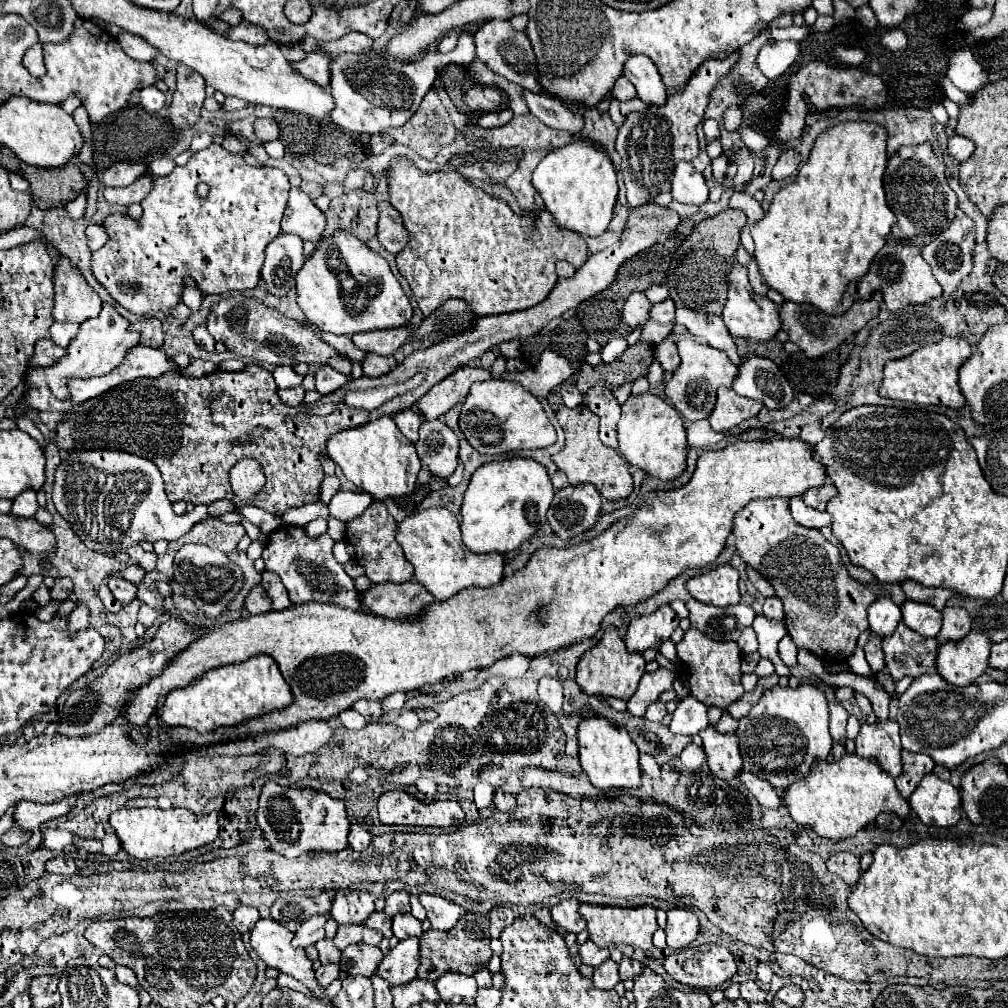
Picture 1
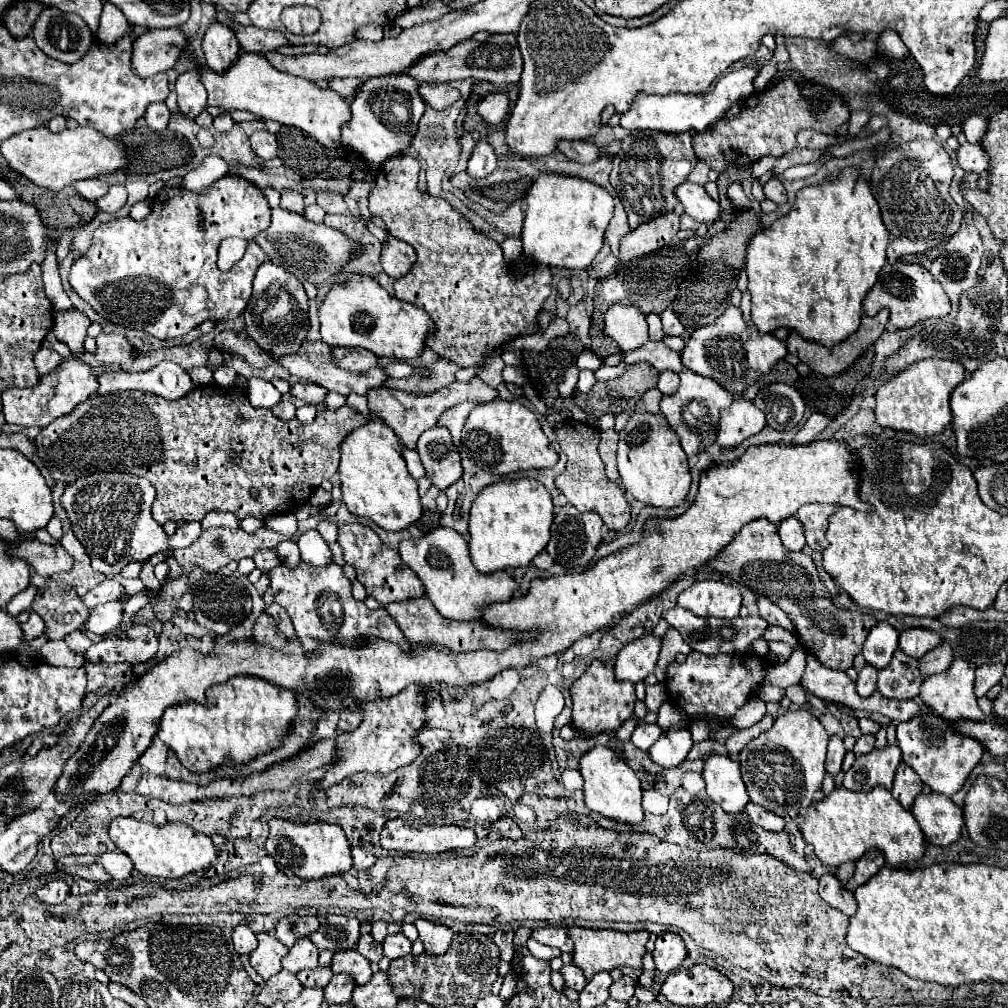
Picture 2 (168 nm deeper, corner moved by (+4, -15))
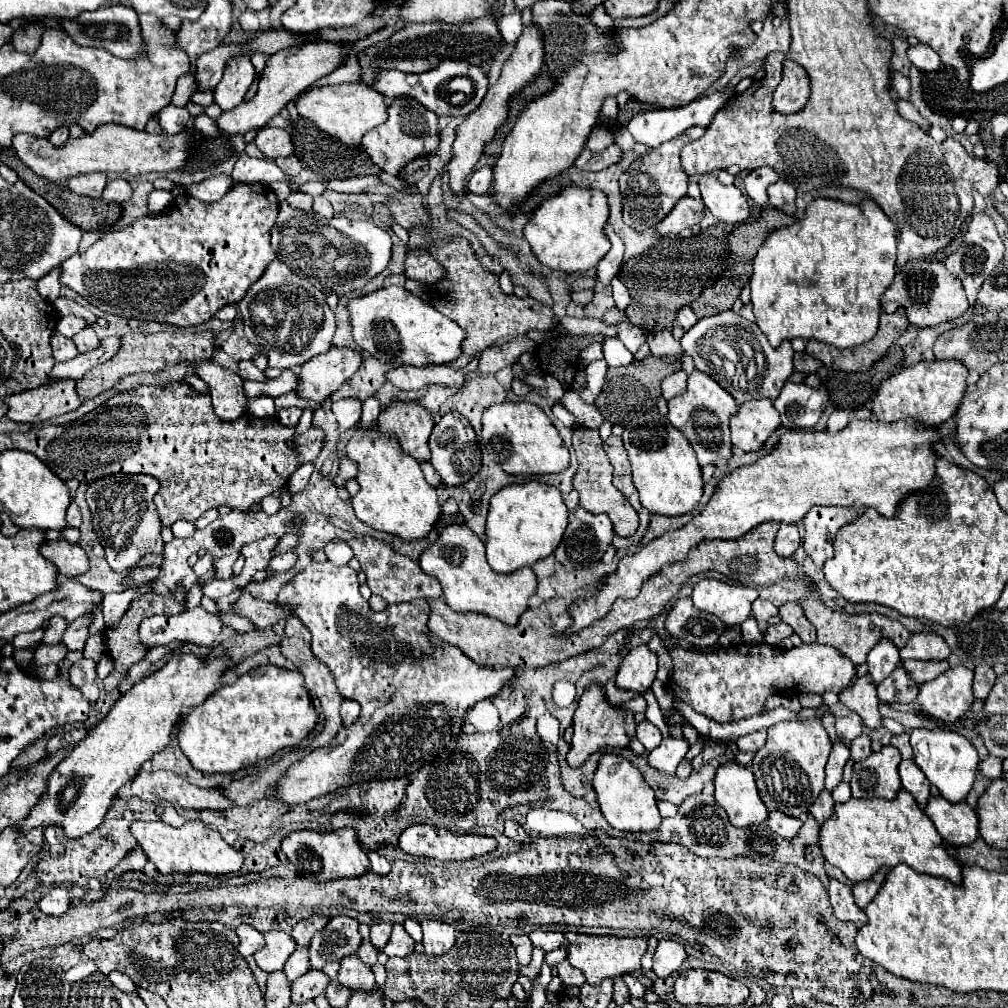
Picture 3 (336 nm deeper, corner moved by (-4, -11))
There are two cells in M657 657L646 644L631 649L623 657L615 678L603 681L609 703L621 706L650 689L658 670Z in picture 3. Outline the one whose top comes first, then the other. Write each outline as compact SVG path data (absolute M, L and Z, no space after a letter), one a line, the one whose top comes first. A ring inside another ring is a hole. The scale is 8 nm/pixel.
M646 644L631 649L623 657L614 680L617 687L644 693L650 689L658 670L657 653Z
M614 678L603 681L603 686L607 700L609 700L609 703L612 703L612 705L621 706L623 703L627 703L631 701L631 699L635 699L635 697L640 694L633 690L625 690L617 687Z

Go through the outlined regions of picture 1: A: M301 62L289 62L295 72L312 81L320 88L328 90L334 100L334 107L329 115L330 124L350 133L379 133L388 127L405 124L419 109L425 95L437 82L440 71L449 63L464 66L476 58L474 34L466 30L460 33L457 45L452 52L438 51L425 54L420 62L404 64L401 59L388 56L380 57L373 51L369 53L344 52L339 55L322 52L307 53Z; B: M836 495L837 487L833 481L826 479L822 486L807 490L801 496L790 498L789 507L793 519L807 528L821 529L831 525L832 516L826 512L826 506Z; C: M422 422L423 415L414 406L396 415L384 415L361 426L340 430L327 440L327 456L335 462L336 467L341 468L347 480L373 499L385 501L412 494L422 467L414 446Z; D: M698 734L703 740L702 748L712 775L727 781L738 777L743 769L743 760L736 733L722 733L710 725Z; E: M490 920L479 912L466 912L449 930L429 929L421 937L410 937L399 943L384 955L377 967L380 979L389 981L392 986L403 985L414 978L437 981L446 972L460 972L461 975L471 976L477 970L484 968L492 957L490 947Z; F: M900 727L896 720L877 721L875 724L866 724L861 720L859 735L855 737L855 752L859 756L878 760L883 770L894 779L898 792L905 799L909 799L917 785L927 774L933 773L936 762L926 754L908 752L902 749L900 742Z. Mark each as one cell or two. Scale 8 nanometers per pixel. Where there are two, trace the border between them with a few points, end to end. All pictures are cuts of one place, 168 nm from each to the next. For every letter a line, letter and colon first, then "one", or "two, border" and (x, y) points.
A: two, border (328, 54), (329, 81), (327, 89)
B: two, border (801, 496), (809, 505), (818, 510), (825, 511)
C: two, border (392, 416), (396, 427), (413, 443)
D: one
E: two, border (419, 937), (420, 963), (416, 969), (418, 976)
F: two, border (902, 749), (900, 752), (902, 767), (895, 779)

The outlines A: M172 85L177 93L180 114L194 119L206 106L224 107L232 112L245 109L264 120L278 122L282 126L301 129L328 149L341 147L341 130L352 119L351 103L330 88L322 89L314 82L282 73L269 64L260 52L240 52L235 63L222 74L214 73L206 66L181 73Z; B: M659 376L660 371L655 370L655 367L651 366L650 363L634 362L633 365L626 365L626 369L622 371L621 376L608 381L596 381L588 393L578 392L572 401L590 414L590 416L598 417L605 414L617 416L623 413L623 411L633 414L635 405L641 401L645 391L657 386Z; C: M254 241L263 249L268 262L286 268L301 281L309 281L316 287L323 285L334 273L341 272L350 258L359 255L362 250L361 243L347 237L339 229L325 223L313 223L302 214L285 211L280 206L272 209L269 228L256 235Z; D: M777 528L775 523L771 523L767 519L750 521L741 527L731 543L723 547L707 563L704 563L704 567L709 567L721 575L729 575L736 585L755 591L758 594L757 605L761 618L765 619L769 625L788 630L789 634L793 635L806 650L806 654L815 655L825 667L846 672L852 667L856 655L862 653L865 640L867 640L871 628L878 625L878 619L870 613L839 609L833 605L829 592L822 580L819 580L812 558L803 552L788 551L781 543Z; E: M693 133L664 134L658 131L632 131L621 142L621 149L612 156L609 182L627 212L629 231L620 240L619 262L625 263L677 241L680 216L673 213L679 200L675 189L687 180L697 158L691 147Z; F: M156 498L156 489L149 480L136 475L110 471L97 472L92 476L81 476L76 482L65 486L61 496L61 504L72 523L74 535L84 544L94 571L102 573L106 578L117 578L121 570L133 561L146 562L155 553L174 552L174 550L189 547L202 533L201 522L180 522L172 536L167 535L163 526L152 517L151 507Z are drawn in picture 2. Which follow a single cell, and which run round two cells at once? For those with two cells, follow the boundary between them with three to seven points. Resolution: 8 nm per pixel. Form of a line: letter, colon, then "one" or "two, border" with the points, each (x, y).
A: two, border (199, 67), (202, 71), (202, 85), (207, 94), (207, 105)
B: one
C: one
D: two, border (758, 596), (766, 596), (785, 613), (793, 624), (799, 641)
E: two, border (672, 211), (670, 210), (655, 216), (632, 229)
F: one

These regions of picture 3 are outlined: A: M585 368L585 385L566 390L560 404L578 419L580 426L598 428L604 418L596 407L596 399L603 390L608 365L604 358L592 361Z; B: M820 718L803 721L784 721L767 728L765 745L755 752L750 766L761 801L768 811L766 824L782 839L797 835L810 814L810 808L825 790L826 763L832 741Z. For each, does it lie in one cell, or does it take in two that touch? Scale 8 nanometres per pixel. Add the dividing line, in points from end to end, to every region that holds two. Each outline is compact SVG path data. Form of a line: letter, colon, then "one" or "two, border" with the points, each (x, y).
A: two, border (575, 387), (578, 396), (582, 400), (595, 404)
B: two, border (770, 812), (772, 810), (779, 810), (782, 813), (797, 817), (802, 822)

